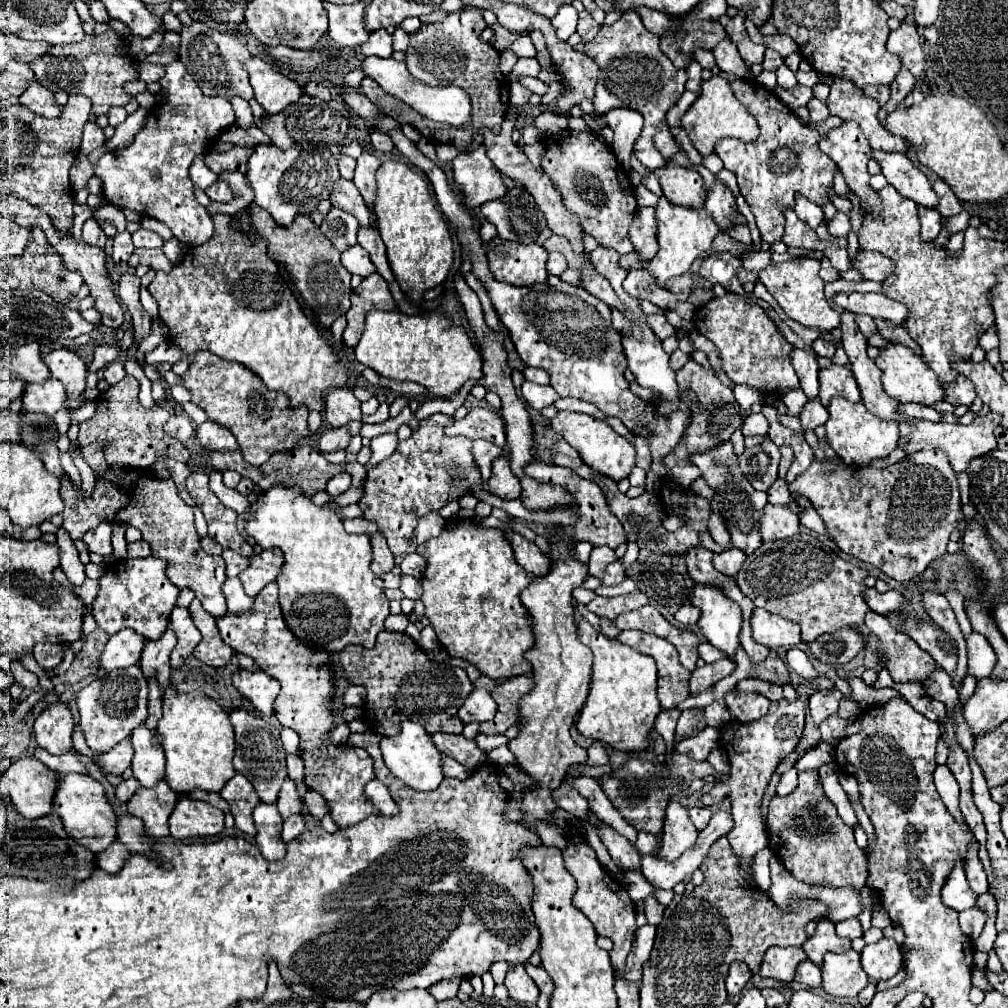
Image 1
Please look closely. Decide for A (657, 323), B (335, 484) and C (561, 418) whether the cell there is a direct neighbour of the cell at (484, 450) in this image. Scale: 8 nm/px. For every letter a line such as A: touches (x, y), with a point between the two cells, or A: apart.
A: apart
B: apart
C: apart

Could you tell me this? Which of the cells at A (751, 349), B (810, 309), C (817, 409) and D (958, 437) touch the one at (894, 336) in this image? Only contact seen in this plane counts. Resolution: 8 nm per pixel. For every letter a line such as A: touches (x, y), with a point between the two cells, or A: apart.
A: apart
B: apart
C: apart
D: apart

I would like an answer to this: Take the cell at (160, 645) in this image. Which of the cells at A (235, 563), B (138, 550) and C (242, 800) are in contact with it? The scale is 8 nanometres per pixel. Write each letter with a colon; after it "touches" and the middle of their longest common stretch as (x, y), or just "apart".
A: apart
B: apart
C: apart

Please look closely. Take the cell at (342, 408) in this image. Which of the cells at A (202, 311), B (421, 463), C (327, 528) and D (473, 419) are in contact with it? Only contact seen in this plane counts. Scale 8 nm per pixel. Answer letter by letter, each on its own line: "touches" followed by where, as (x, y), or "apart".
A: touches (340, 387)
B: apart
C: apart
D: apart

